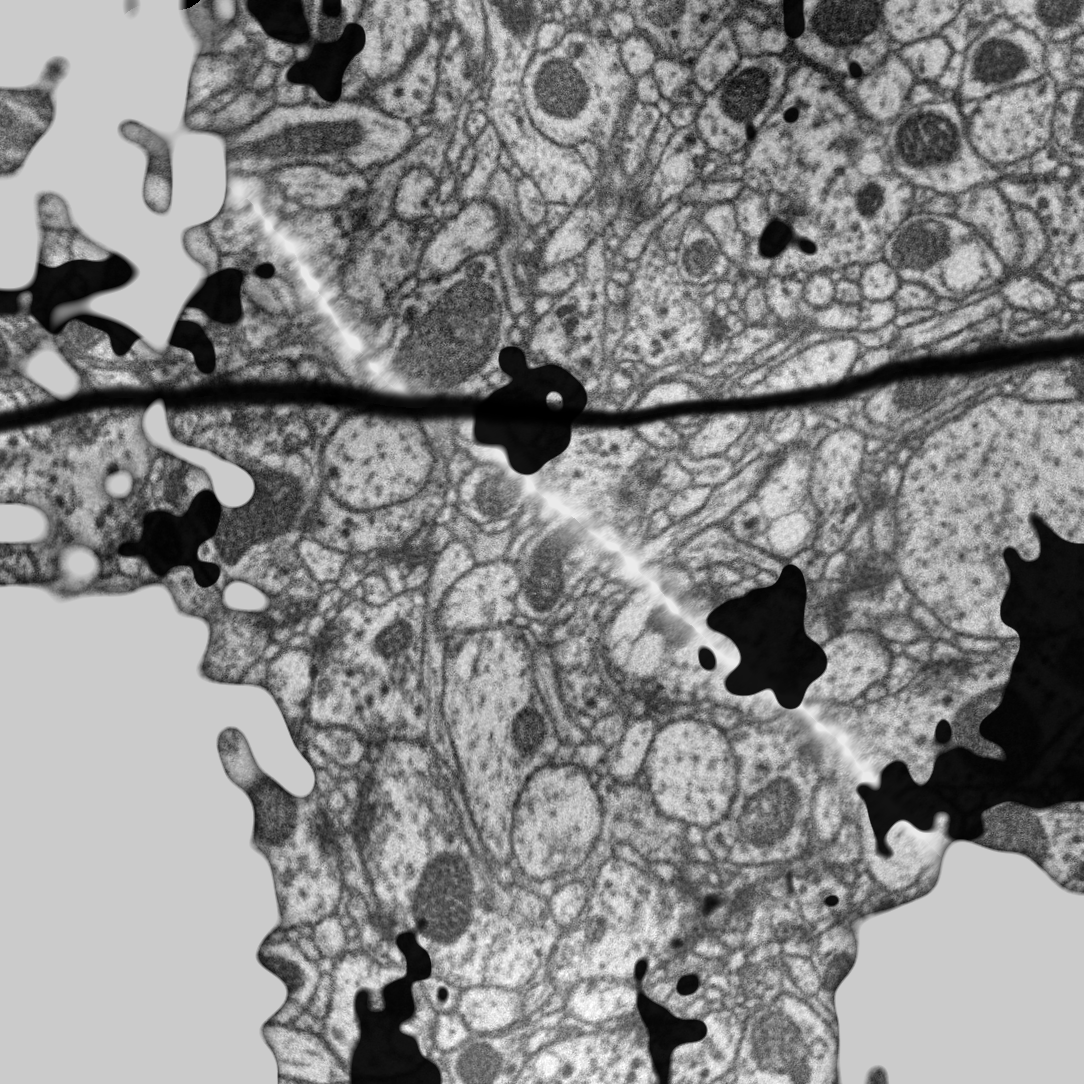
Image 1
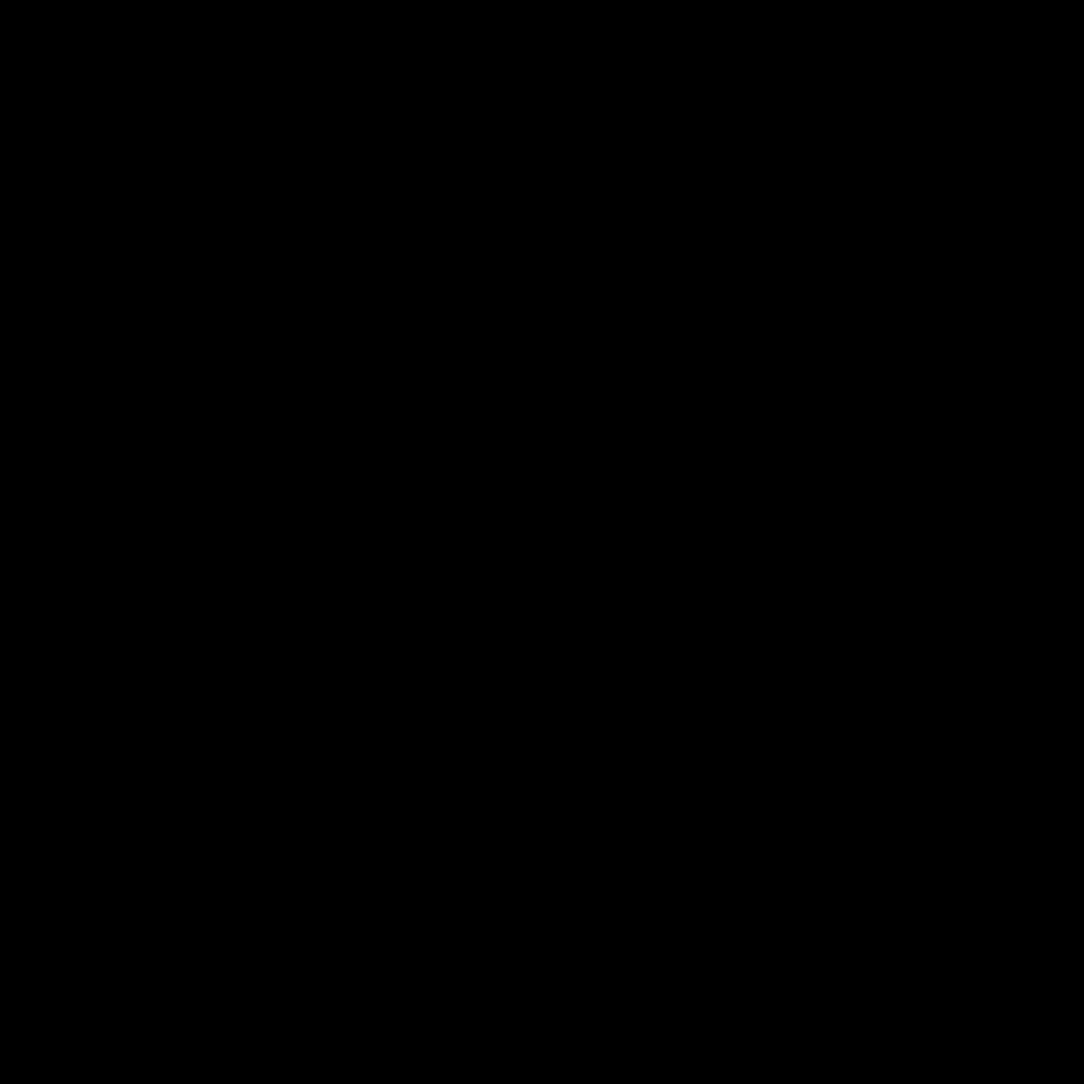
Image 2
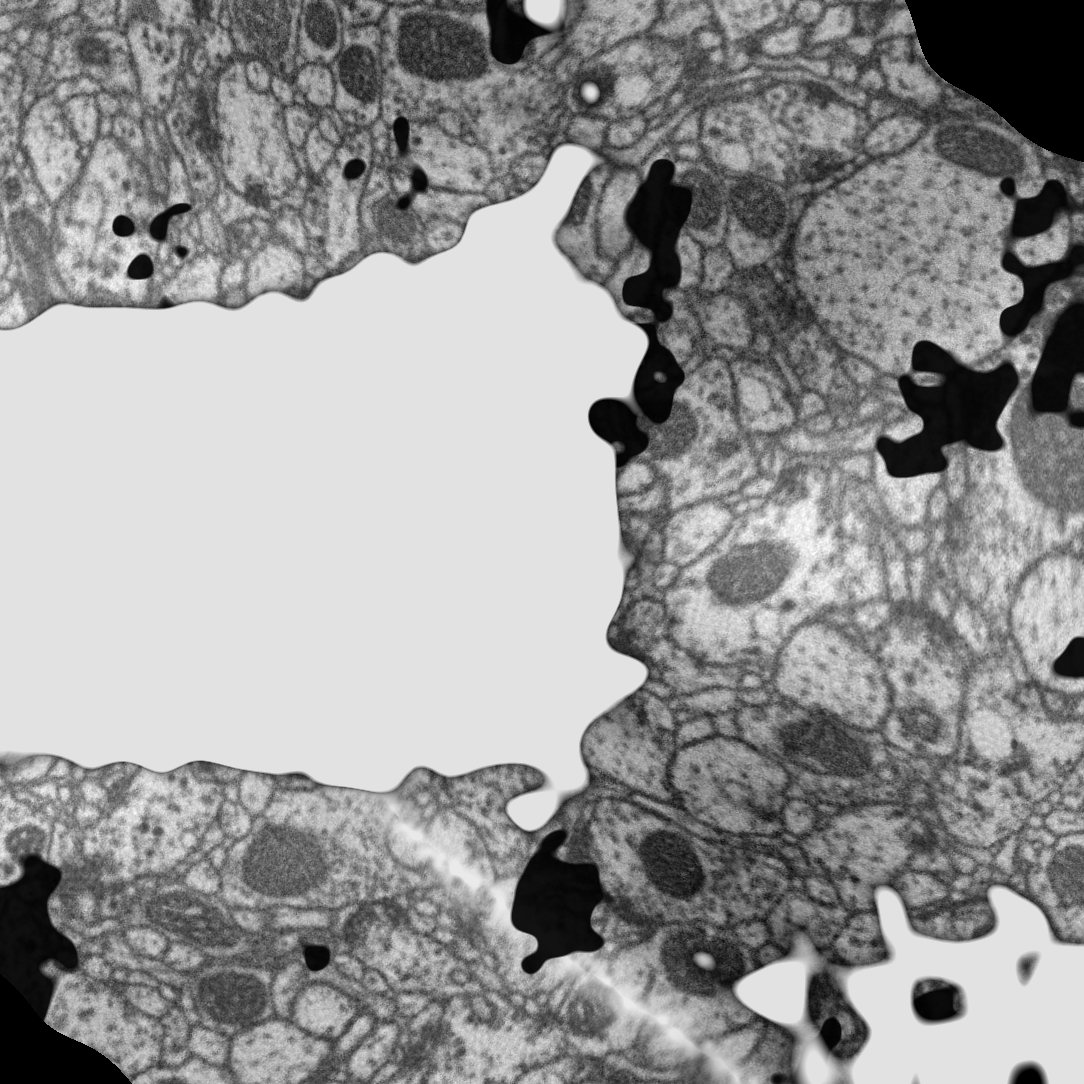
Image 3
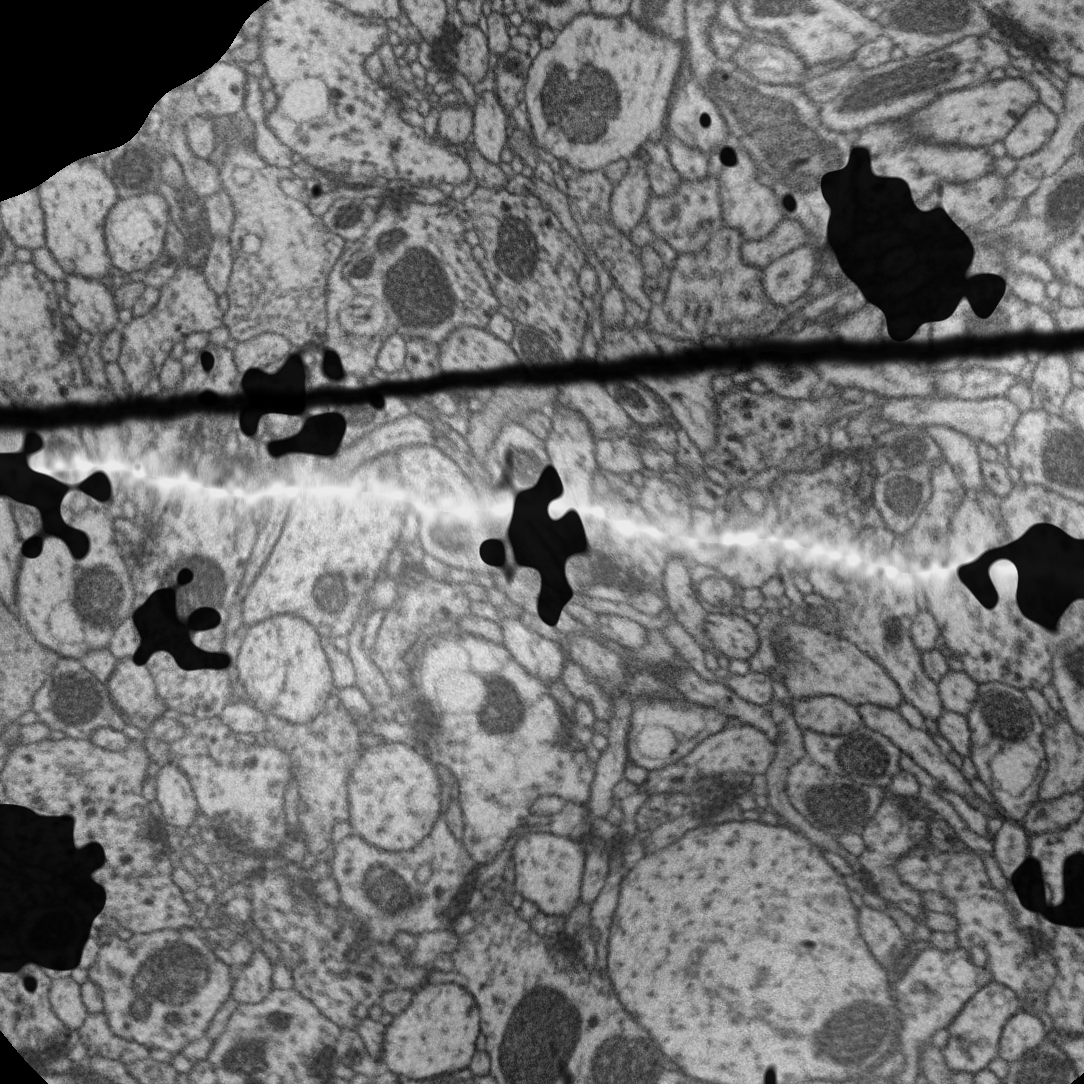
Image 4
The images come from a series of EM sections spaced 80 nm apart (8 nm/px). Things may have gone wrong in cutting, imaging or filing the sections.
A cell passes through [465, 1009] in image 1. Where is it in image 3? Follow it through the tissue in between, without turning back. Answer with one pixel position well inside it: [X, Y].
[802, 921]

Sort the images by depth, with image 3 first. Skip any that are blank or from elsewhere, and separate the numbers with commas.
3, 4, 1

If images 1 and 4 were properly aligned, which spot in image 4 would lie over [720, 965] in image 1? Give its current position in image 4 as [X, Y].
[233, 893]

